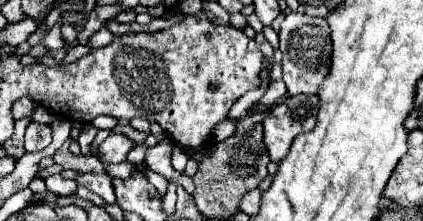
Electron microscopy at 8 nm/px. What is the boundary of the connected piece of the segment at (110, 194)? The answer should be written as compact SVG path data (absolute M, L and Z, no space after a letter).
M84 173L84 175L80 175L78 185L84 185L84 187L92 189L106 203L116 203L116 193L114 193L114 187L112 187L112 179L106 177L106 175L90 175L90 173Z

